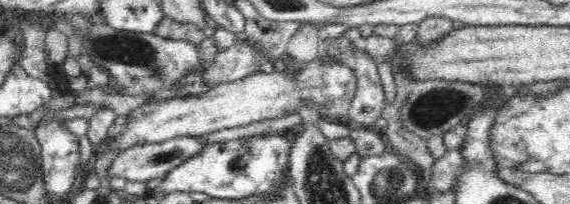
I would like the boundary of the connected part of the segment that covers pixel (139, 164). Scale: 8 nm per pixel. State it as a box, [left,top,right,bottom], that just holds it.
[106,137,207,181]

